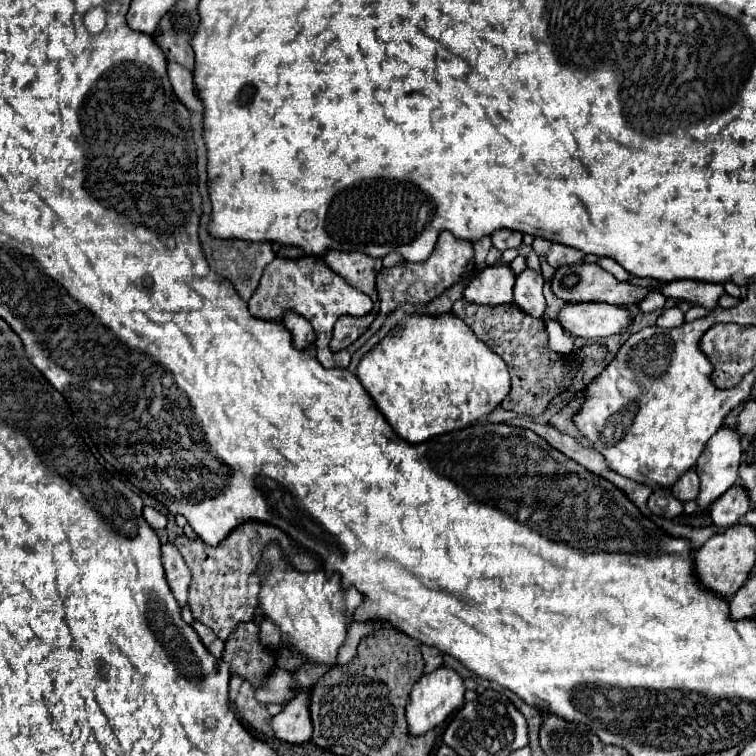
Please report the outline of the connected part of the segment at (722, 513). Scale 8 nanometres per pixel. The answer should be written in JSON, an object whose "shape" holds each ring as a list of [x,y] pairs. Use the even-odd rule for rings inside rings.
{"shape":[[[730,487],[718,499],[718,503],[714,503],[710,507],[712,521],[714,521],[714,525],[718,529],[724,529],[724,527],[730,527],[730,525],[738,525],[740,519],[750,511],[750,499],[744,493],[746,491],[742,487]]]}

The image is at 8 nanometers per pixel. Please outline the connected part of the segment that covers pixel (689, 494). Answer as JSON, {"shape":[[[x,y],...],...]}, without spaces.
{"shape":[[[692,469],[692,471],[686,471],[686,473],[674,483],[672,495],[676,495],[676,499],[680,499],[682,503],[694,501],[696,495],[698,495],[698,487],[700,487],[698,473],[696,473],[696,469]]]}

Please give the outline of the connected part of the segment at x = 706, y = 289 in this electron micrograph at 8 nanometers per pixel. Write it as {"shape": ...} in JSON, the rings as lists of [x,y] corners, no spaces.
{"shape":[[[672,281],[662,287],[662,293],[664,297],[682,299],[706,309],[714,309],[718,305],[718,297],[724,293],[724,285],[706,281]]]}

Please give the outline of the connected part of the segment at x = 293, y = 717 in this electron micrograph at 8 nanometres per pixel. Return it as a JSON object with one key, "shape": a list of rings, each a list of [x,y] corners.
{"shape":[[[300,693],[288,705],[284,705],[284,709],[270,719],[270,727],[274,731],[274,737],[284,743],[308,743],[312,737],[308,693]]]}

